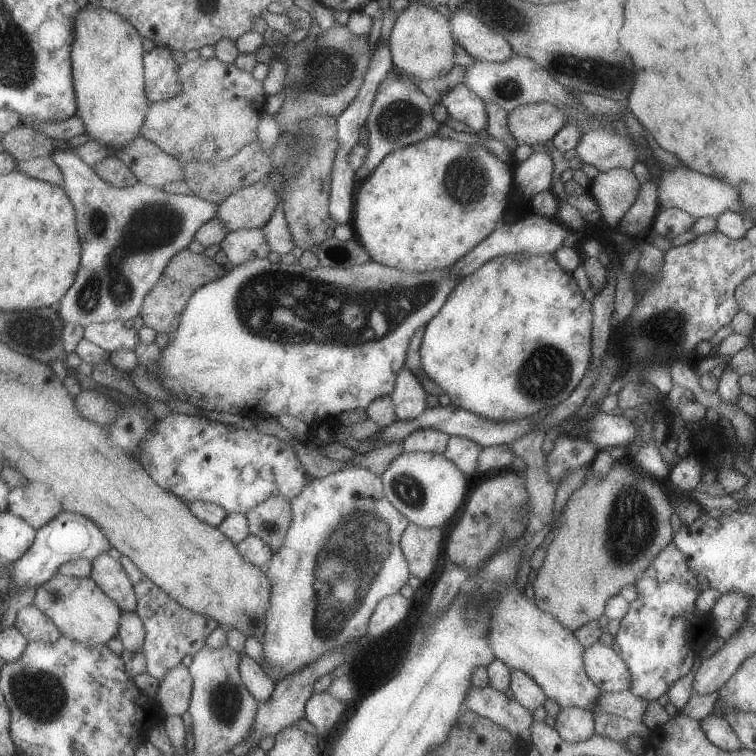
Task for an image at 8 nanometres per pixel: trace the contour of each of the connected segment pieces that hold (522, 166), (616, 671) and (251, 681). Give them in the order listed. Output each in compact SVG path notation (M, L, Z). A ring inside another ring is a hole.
M542 147L535 148L524 161L513 166L513 183L521 196L530 198L551 187L553 162Z
M595 641L583 650L585 676L599 692L629 691L629 670L611 647Z
M247 654L242 656L240 673L245 686L251 690L258 702L267 702L276 690L275 681L265 672L262 664Z

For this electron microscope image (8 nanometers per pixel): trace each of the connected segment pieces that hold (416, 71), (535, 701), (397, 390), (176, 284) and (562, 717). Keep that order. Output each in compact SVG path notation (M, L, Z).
M411 3L399 14L388 36L392 66L399 68L407 77L429 80L443 77L453 68L453 40L448 18L435 6Z
M509 668L509 674L508 688L511 690L514 700L530 713L535 712L545 702L546 696L543 690L539 688L539 685L531 676L521 672L521 670Z
M401 368L397 372L396 386L391 392L393 410L397 420L413 420L425 410L427 394L422 384L409 372L409 368Z
M181 250L177 256L173 256L168 268L165 268L164 276L155 284L148 296L145 296L144 308L141 317L144 325L154 328L159 334L170 335L179 328L182 321L183 311L187 308L189 300L196 290L219 280L225 276L226 271L217 264L213 257L205 256L189 250Z
M561 708L554 718L554 728L569 743L583 742L594 734L593 717L583 708Z

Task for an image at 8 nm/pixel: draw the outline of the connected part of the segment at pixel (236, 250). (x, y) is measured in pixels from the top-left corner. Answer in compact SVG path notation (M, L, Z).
M243 228L230 231L222 242L221 249L234 266L239 266L247 260L273 256L262 228Z

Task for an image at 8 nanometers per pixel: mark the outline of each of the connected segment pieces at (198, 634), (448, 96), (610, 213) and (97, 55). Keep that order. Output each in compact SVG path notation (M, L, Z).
M121 555L119 559L133 581L138 600L137 613L147 629L142 648L147 668L145 672L161 681L171 668L183 662L185 656L194 656L205 648L209 636L219 628L220 624L215 618L193 612L183 604L179 604L164 588L157 586L127 555Z
M456 84L439 97L438 101L446 110L448 118L461 122L472 130L486 128L485 104L465 84Z
M614 168L597 173L587 191L597 203L601 220L614 229L639 192L639 183L631 170Z
M102 5L87 6L75 18L72 60L77 93L77 115L93 140L123 150L141 137L149 112L146 93L145 48L142 34L119 12Z

